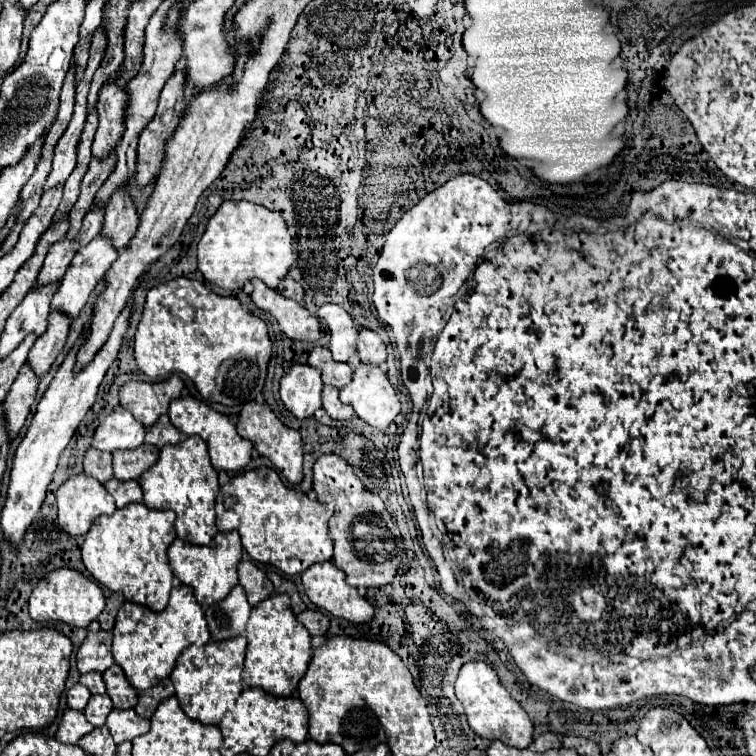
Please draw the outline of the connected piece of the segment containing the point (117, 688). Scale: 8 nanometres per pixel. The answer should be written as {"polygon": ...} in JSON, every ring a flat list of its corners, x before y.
{"polygon":[[119,665,109,667,103,673,103,681,107,685,107,695,113,701,115,709,131,709,137,703,137,691,129,685,129,681,123,675,123,669]]}

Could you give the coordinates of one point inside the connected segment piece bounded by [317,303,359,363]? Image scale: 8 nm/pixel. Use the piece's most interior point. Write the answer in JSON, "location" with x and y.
{"location":[343,331]}

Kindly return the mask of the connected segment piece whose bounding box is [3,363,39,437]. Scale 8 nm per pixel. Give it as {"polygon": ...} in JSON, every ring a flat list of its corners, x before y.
{"polygon":[[25,363,19,369,19,375,15,379,15,383,11,385,11,391,7,393,7,399,3,401,5,405,5,421,7,421,7,429,11,437,17,437,19,429,25,425,25,419,31,411,31,405,35,401,37,395,37,387,39,387,39,379,33,373,31,365]]}

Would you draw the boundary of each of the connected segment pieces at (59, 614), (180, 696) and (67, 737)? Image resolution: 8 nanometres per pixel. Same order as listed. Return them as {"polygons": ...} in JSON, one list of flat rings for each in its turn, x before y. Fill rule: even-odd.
{"polygons":[[[61,567,61,569,47,573,37,583,37,587,33,589,31,599,29,599,29,615,37,623,61,621,61,623,67,623,73,627,87,627,93,619,97,619,101,615,103,609,105,609,105,597,103,597,103,591,99,589,99,585,95,581,91,581,89,577,85,577,83,573,69,569,69,567]],[[235,637,227,641,211,641,203,647,187,647,177,659,177,665,171,673,175,685,175,697,187,717,203,725,217,725,227,709,237,701,243,691,243,659,245,659,245,637]],[[67,709,61,717,61,723,59,723,59,729,57,729,57,735,55,739,59,743,65,743,65,745,77,745,77,741,91,733,93,731,93,725,85,719,85,715,81,711,73,711,73,709]]]}

